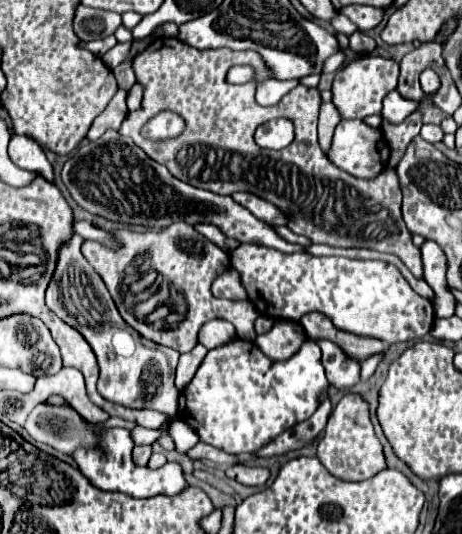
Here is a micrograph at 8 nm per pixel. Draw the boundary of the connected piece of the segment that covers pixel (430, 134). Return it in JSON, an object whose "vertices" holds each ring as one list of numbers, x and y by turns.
{"vertices":[[423,125,423,129,421,129,421,137,429,143,439,143,443,139,443,135,445,133,441,131,439,125]]}

